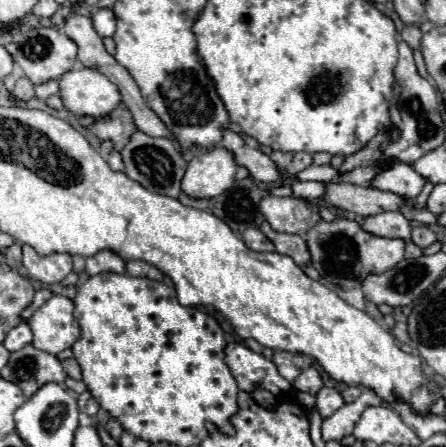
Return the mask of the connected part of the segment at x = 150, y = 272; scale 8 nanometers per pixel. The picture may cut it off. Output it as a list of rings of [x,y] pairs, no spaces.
[[[128,260],[126,262],[126,274],[130,276],[148,276],[152,280],[162,280],[162,272],[148,264],[148,262],[142,262],[142,260]]]

